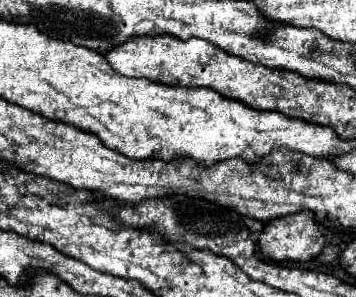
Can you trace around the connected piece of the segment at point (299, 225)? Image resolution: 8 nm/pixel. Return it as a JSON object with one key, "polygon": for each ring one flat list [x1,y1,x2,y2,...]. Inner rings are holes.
{"polygon":[[309,213,271,219,259,237,259,251,273,261,309,261,321,253,325,239]]}

